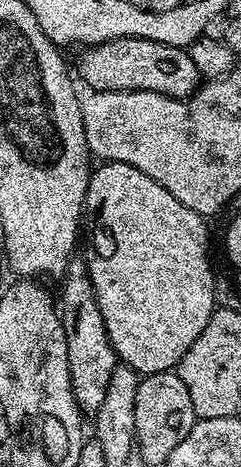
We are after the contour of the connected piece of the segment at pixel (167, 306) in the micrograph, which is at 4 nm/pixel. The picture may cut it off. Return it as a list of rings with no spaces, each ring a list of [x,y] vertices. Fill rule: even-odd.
[[[103,162],[96,165],[91,171],[89,188],[87,189],[87,204],[85,207],[86,217],[91,218],[91,258],[86,259],[87,271],[93,280],[93,288],[97,296],[97,304],[101,308],[101,320],[105,320],[105,332],[109,332],[109,340],[115,349],[115,357],[122,365],[133,368],[136,374],[152,374],[153,372],[165,372],[166,370],[175,370],[179,365],[181,356],[189,352],[189,344],[201,336],[205,324],[209,324],[211,313],[217,307],[215,305],[215,279],[216,271],[211,271],[211,258],[207,255],[207,226],[204,215],[193,212],[181,204],[181,200],[176,200],[174,196],[169,196],[157,180],[149,180],[145,172],[137,172],[129,164],[120,162]]]

